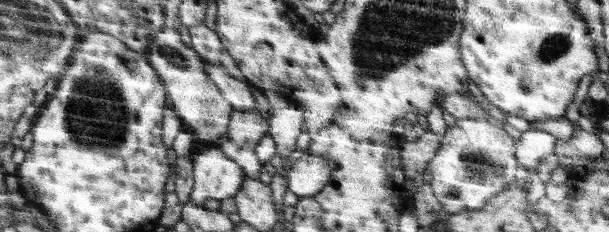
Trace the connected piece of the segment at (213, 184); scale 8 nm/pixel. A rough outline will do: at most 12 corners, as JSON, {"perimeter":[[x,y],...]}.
{"perimeter":[[214,144],[193,151],[193,203],[234,197],[242,167]]}

